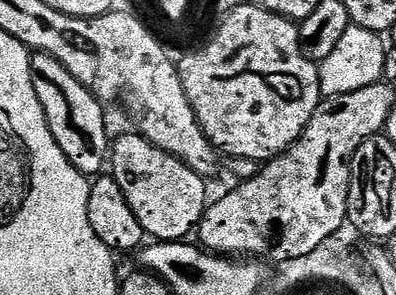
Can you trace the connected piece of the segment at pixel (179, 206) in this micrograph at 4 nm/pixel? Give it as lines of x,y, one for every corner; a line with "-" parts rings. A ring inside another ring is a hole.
138,133
123,135
119,140
112,142
109,147
109,171
114,176
121,192
125,195
130,209
137,217
137,221
142,225
144,232
155,241
183,241
187,235
196,230
199,226
199,219
209,206
207,199
207,187
204,176
193,173
175,155
170,155
154,147
148,139
144,139

